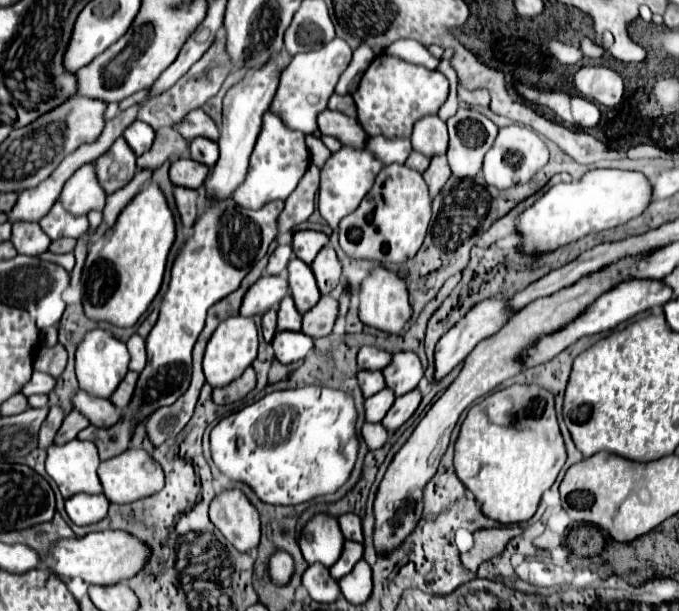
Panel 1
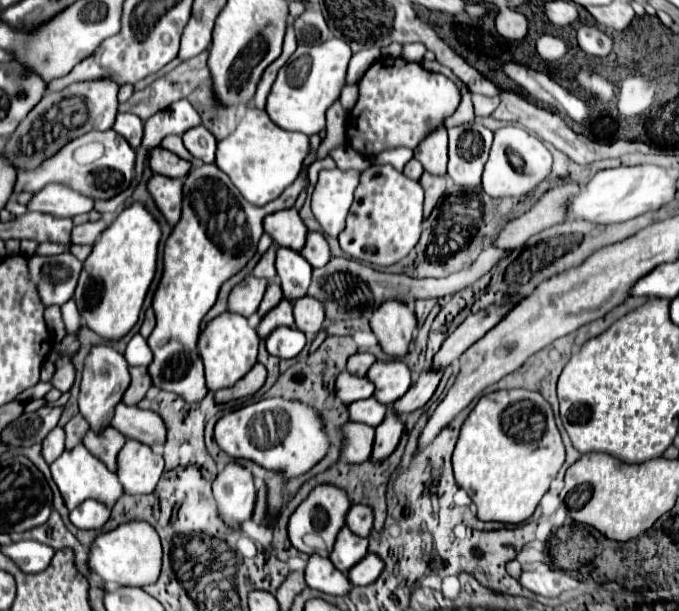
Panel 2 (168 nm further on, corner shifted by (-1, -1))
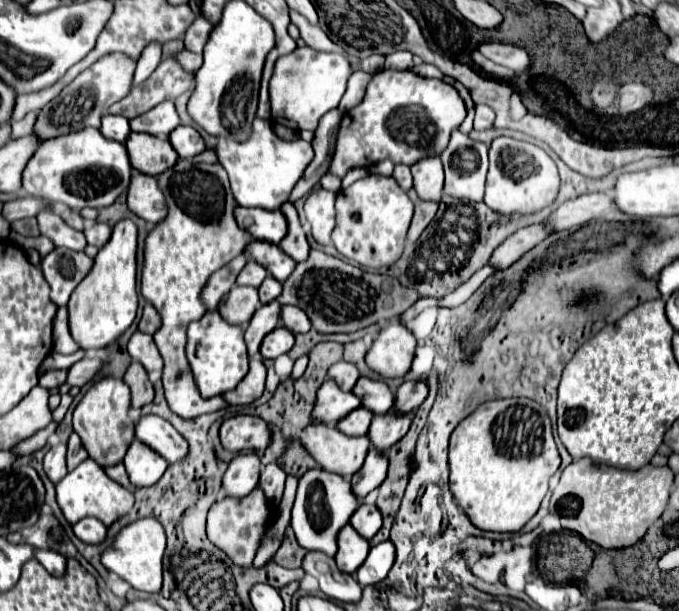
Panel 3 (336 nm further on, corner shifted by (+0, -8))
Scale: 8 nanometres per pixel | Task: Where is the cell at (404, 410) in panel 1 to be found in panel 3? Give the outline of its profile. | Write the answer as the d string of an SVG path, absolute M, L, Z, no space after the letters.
M371 448L361 470L353 474L353 480L351 480L353 494L357 494L357 498L363 500L371 490L375 490L385 480L387 466L389 466L389 458L379 450Z

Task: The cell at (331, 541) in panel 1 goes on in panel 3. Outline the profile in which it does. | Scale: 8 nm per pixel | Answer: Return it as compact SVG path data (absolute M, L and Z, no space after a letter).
M309 470L299 480L297 498L291 512L291 526L299 546L305 550L321 550L329 556L335 556L337 534L349 522L349 518L357 508L359 508L359 500L351 490L349 478L325 470Z

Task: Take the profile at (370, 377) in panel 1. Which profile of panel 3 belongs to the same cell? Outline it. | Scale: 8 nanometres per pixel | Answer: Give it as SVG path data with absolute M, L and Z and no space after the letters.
M329 378L323 382L321 390L317 392L317 404L313 410L313 418L329 424L339 422L345 414L349 414L353 408L361 406L361 398L353 396L351 392L341 392L339 386Z

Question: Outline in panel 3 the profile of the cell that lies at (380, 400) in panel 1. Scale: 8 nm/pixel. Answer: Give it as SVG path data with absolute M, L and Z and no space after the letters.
M361 406L361 408L351 410L345 418L341 418L337 422L337 428L349 436L367 436L371 418L373 418L373 412L365 410L365 406Z

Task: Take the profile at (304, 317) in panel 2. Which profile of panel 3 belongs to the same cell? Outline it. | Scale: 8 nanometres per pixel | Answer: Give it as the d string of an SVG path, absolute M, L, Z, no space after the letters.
M283 306L281 308L281 322L285 328L289 328L293 334L305 334L313 326L309 324L307 314L299 306Z

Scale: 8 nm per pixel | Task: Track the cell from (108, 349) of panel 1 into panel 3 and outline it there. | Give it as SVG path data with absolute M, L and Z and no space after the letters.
M119 378L97 380L77 404L73 412L73 428L81 436L85 450L99 466L109 466L121 462L129 444L133 442L133 422L129 418L129 386Z

